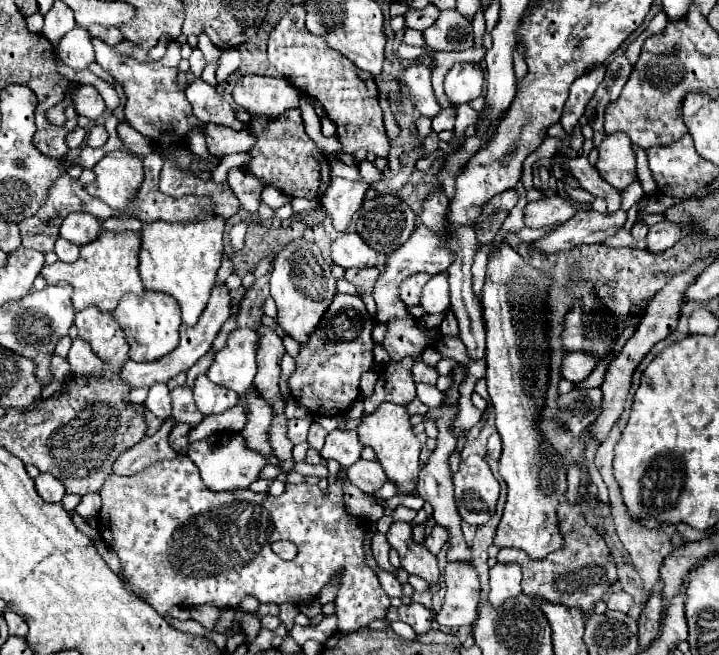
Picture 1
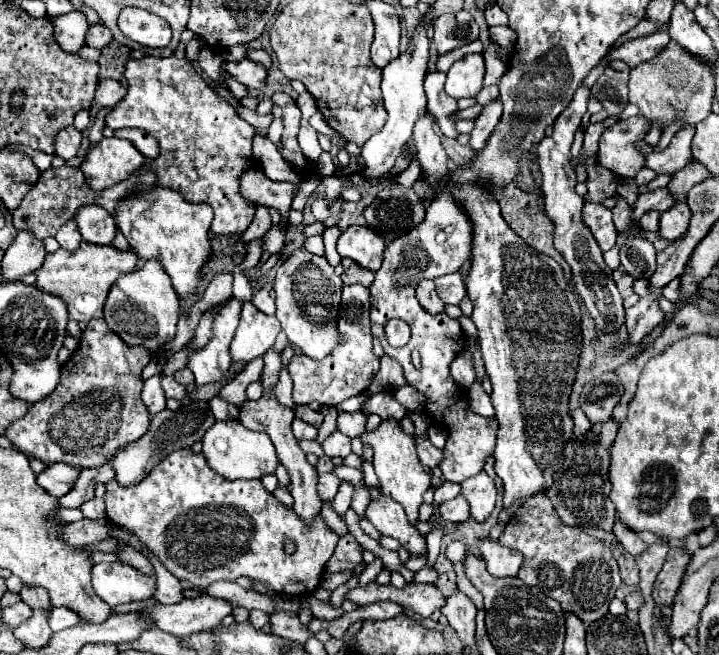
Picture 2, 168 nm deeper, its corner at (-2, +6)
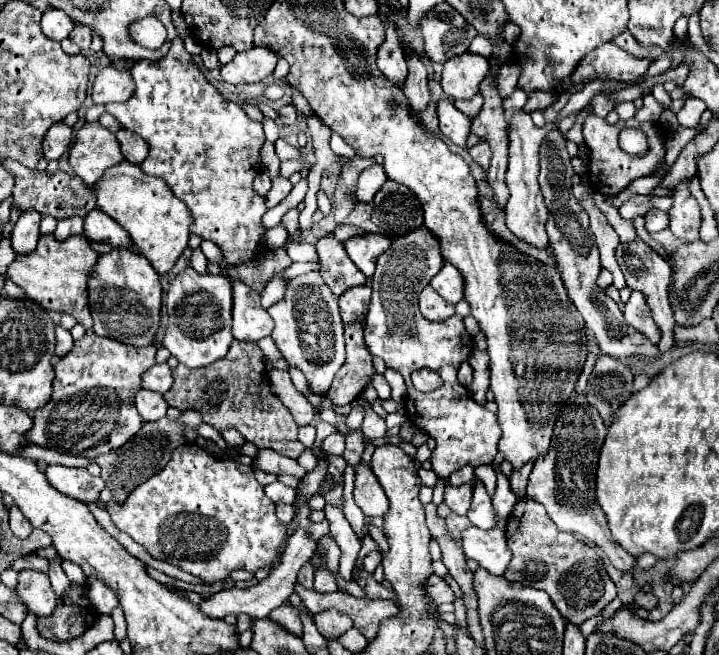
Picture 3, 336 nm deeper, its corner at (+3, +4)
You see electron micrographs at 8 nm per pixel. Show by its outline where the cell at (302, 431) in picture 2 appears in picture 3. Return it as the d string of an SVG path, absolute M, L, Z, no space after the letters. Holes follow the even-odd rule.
M310 424L310 426L300 426L300 430L298 430L298 440L306 446L306 448L310 448L312 444L314 444L314 436L316 436L316 428Z

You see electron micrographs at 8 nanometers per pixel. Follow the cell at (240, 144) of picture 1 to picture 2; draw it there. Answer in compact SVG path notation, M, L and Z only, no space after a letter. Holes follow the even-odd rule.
M183 42L169 58L143 56L141 60L129 60L129 66L125 66L125 80L129 84L127 98L131 98L131 102L141 100L141 104L117 104L107 114L107 126L113 130L141 128L157 138L161 154L151 160L149 166L143 166L155 172L157 184L181 192L191 204L209 204L215 212L209 228L213 234L243 234L257 210L239 190L241 174L255 162L251 152L255 136L253 126L239 118L233 106L195 72L193 64L185 58Z

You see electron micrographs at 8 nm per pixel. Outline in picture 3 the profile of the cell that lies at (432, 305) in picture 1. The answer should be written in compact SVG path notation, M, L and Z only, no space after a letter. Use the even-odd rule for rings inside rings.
M450 262L432 278L430 286L448 302L448 304L458 304L462 300L462 276Z

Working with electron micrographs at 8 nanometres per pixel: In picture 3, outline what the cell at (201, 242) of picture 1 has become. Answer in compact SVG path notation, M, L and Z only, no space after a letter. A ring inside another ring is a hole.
M122 162L110 168L96 184L96 194L98 208L128 232L134 242L132 246L150 260L154 270L160 276L170 272L176 260L188 248L190 226L194 224L194 218L190 210L186 210L186 204L174 198L174 194L166 190L166 184L160 178L146 178L146 174L142 174L142 170L138 170L138 166L130 162Z

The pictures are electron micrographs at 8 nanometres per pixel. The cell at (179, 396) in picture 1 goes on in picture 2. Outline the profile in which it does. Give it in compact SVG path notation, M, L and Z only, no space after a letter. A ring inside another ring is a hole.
M161 374L161 386L163 386L167 398L177 398L177 400L183 400L185 404L189 404L189 398L187 398L183 386L181 386L173 376L165 376L165 374Z

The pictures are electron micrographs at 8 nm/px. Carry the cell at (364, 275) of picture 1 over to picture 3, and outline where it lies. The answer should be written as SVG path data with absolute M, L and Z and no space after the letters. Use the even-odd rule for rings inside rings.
M324 236L318 240L316 250L320 256L320 248L332 248L328 250L328 254L324 256L324 264L322 264L322 272L326 278L326 284L330 286L330 290L334 292L334 296L340 296L342 292L346 292L352 286L360 286L366 284L366 276L354 266L354 262L348 258L348 254L342 250L342 242Z

